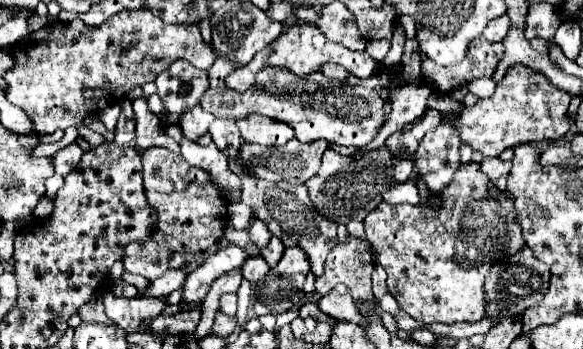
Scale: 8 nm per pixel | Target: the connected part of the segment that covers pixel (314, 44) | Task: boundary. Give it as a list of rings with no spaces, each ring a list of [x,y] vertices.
[[[294,24],[290,26],[286,32],[282,32],[270,46],[266,46],[264,50],[260,50],[252,62],[248,66],[236,68],[228,78],[226,78],[226,86],[236,90],[238,94],[246,92],[248,88],[256,86],[256,76],[260,70],[264,68],[290,68],[294,74],[298,76],[308,76],[312,72],[320,72],[322,64],[326,62],[334,62],[344,66],[348,72],[352,72],[356,78],[368,78],[378,70],[378,62],[374,58],[370,58],[366,52],[352,52],[348,48],[344,48],[342,44],[330,42],[316,26],[312,24]]]

